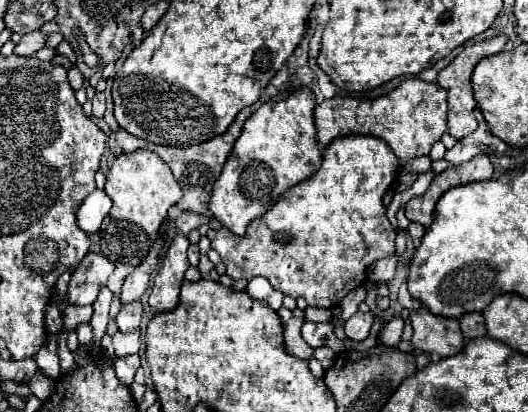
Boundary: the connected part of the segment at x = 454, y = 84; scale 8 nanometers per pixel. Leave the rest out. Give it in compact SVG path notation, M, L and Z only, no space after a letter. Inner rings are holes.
M496 36L496 38L492 38L492 40L466 46L444 70L438 72L438 84L448 92L448 104L450 104L450 112L448 112L448 134L450 134L452 138L462 140L462 138L466 138L468 134L472 134L472 132L476 130L476 124L478 124L478 120L476 120L478 104L476 104L476 100L474 100L474 94L472 94L470 76L472 76L474 66L476 66L484 56L502 52L506 40L508 40L506 36Z

